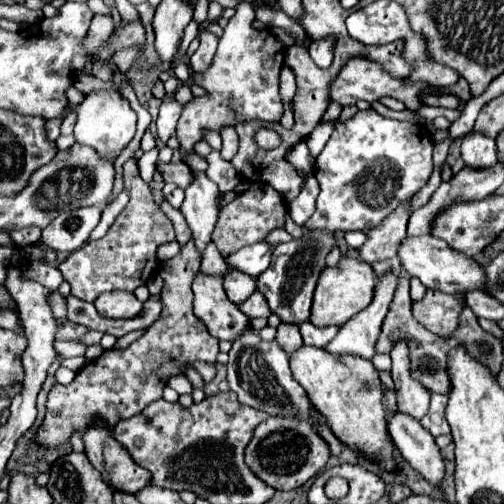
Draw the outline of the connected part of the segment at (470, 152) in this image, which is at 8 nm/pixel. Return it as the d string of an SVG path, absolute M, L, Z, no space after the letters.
M468 134L462 140L462 160L466 166L496 166L496 144L492 138L482 134Z

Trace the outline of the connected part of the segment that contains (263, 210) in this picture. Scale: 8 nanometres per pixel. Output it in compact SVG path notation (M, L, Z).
M250 184L248 192L234 198L230 204L222 208L216 228L212 232L212 242L218 246L222 256L232 254L248 244L264 240L270 230L284 226L284 214L286 214L286 202L280 198L276 190L264 184Z

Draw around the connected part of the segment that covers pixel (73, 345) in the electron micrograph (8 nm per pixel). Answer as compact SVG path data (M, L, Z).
M56 340L54 348L62 358L72 358L72 356L84 356L86 352L86 344L84 342L74 342L74 340Z

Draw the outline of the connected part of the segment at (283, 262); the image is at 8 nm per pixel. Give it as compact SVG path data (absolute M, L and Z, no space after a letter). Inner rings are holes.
M306 230L302 238L294 238L286 244L276 246L272 254L272 264L264 274L258 276L256 286L260 294L264 294L270 310L280 316L286 324L302 324L310 316L310 304L312 304L312 292L318 282L318 276L322 268L326 266L324 258L336 244L336 238L332 232L320 232L320 230Z

